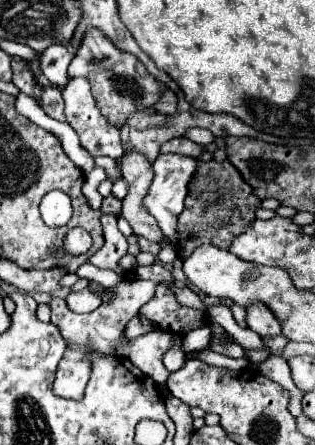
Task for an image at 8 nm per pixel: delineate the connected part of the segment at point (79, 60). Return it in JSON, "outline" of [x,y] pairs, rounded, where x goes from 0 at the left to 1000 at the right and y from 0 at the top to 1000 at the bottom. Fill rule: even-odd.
{"outline":[[[276,61],[270,83],[257,88],[251,115],[219,146],[219,173],[270,173],[289,187],[302,231],[314,249],[365,276],[365,285],[397,281],[397,272],[441,245],[479,245],[517,213],[517,187],[492,182],[479,164],[460,160],[460,146],[416,128],[416,119],[390,119],[365,106],[365,97],[314,74],[314,65]]]}

